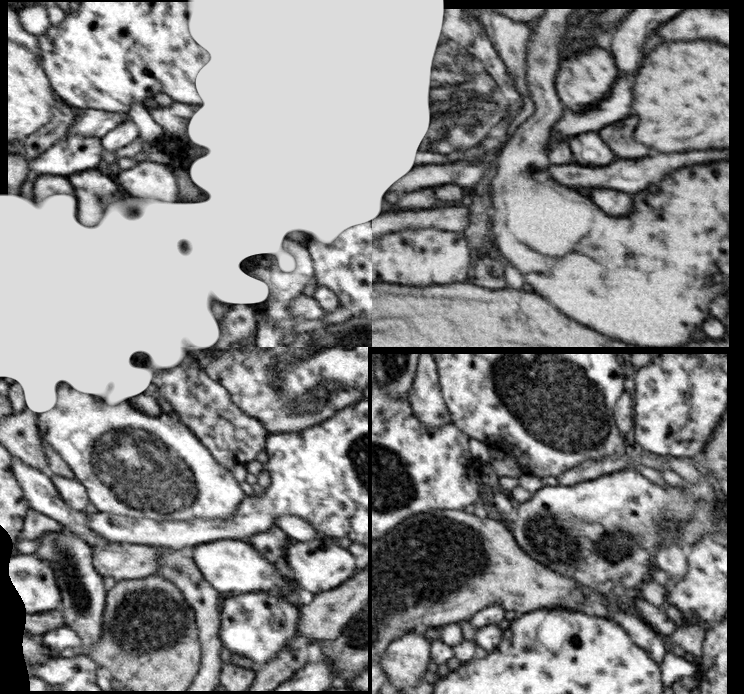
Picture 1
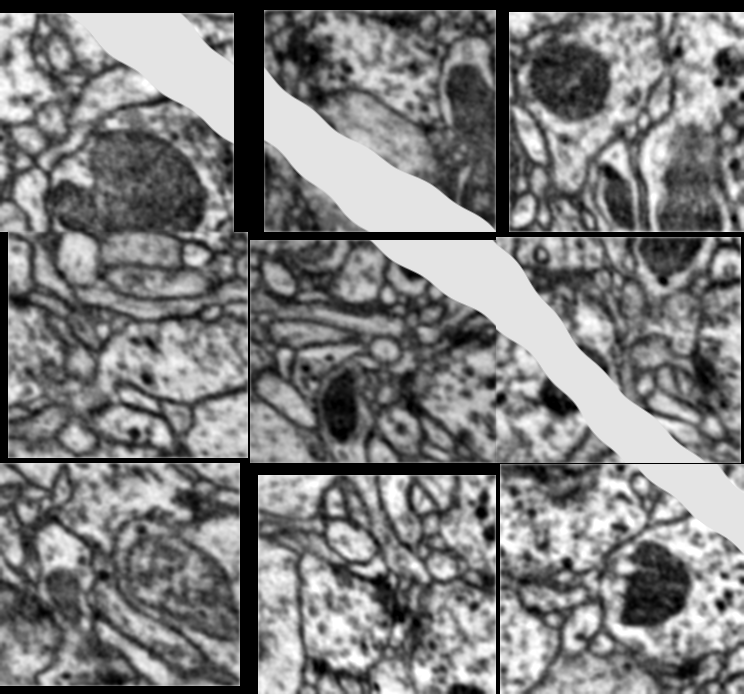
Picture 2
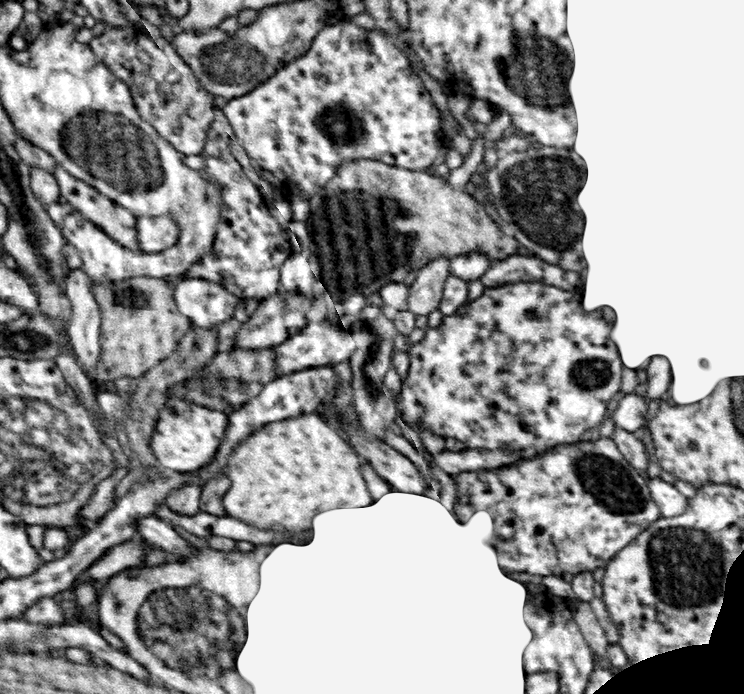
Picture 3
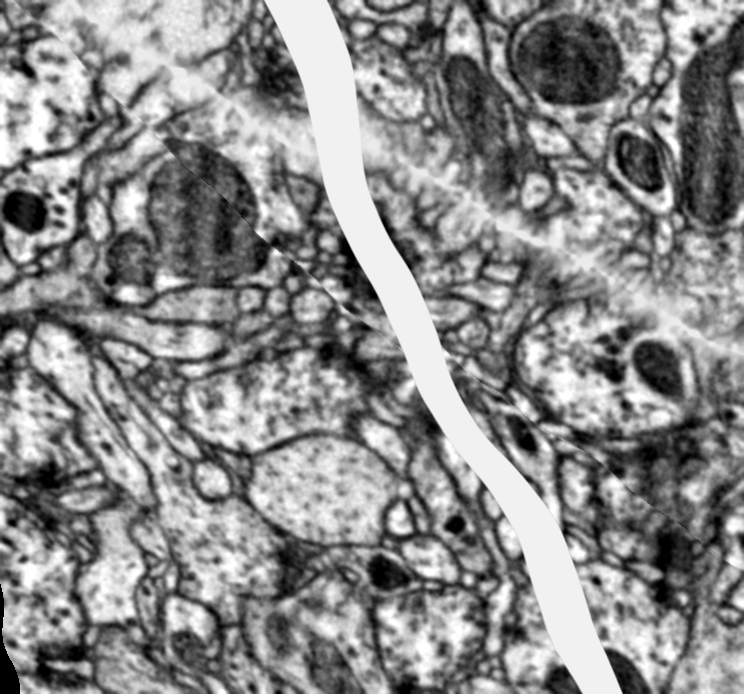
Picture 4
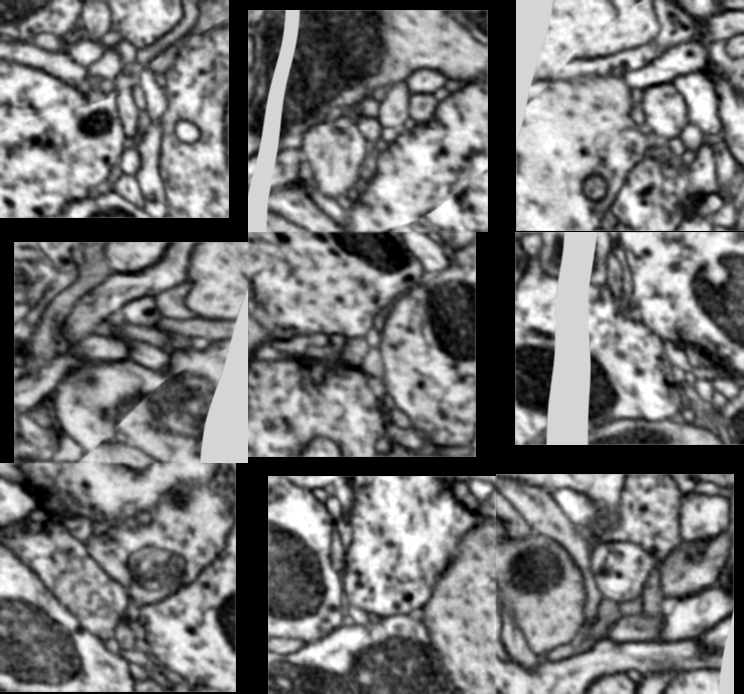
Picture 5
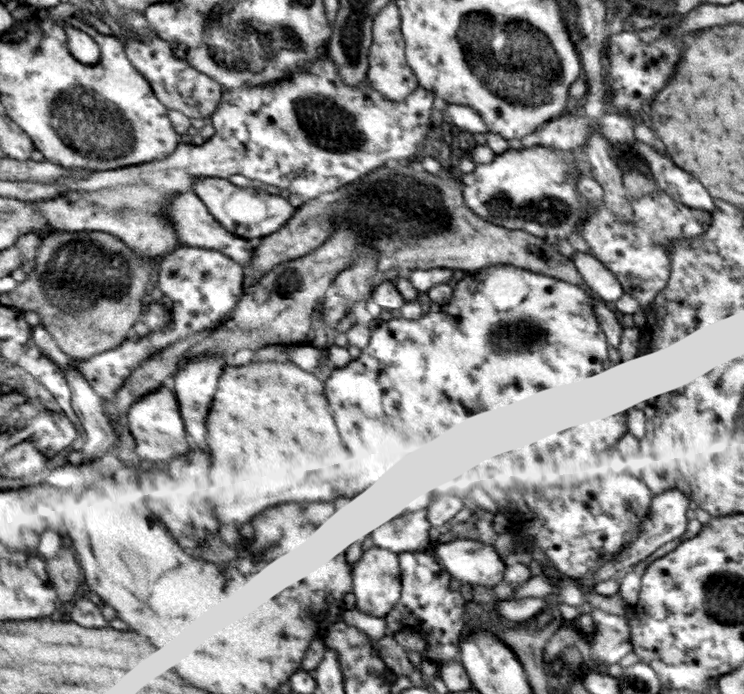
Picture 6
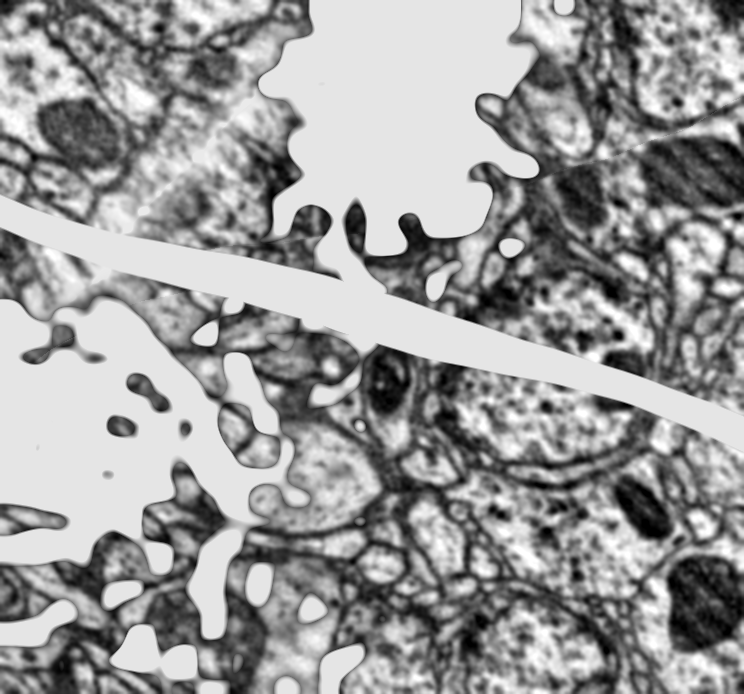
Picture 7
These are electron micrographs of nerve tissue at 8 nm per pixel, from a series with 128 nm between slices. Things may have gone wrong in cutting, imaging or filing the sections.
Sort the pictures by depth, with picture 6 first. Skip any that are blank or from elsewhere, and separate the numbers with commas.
6, 1, 5, 3, 7, 2, 4

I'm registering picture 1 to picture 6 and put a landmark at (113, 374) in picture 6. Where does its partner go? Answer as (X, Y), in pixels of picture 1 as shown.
(543, 44)

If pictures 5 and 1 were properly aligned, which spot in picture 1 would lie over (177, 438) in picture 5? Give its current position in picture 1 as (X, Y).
(586, 293)

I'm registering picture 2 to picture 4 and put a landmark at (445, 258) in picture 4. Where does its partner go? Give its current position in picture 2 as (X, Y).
(355, 291)

